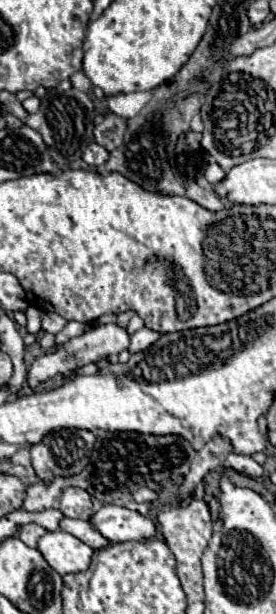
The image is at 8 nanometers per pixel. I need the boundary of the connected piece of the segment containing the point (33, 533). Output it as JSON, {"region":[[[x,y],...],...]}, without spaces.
{"region":[[[27,523],[27,525],[21,525],[19,529],[19,539],[29,545],[29,547],[37,547],[37,541],[41,535],[45,535],[47,531],[41,527],[41,525],[35,525],[35,523]]]}

